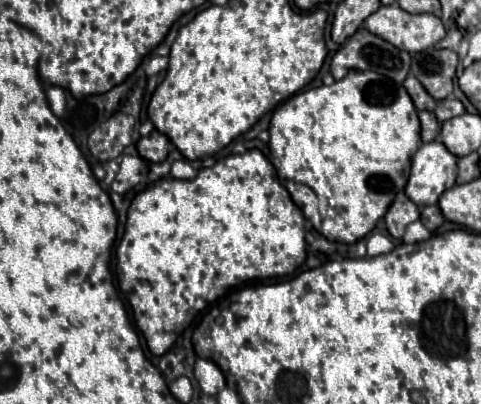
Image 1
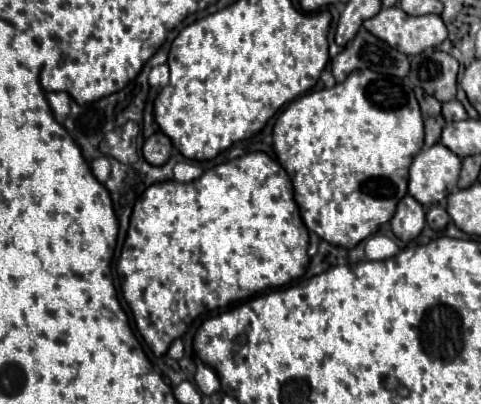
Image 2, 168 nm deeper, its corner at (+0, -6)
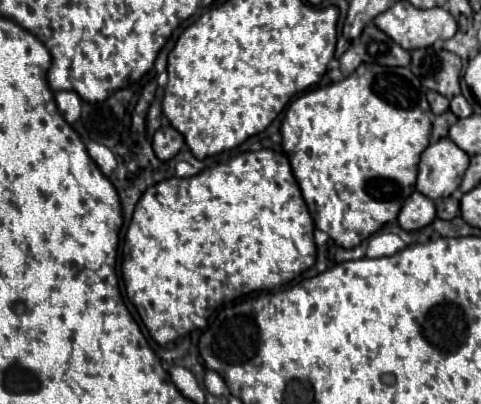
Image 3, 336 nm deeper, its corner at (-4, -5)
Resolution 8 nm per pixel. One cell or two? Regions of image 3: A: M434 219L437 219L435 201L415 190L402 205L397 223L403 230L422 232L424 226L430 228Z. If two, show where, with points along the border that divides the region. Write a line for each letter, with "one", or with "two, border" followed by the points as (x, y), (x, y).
A: one

